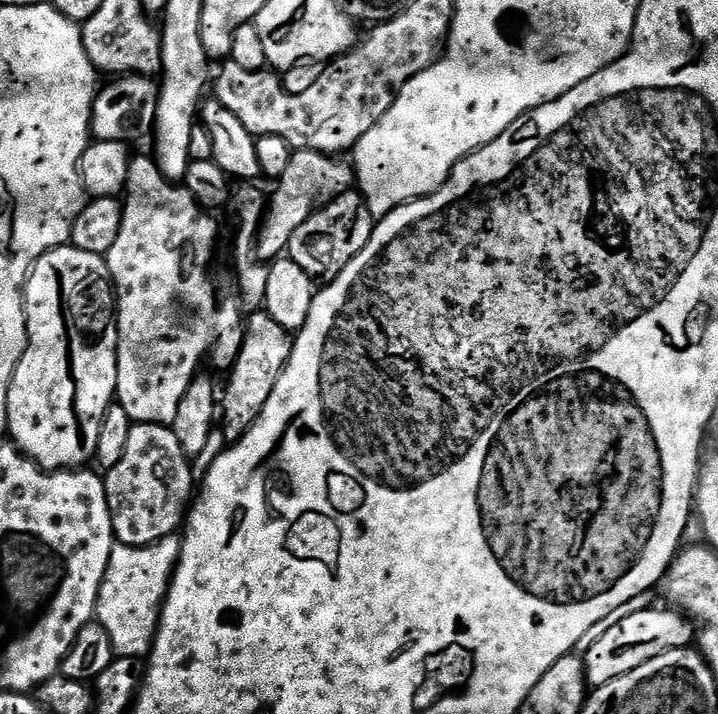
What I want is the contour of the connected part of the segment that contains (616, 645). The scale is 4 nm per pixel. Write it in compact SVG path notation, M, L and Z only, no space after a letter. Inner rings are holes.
M641 607L639 612L630 614L630 618L622 618L618 626L610 626L610 630L606 630L606 634L602 634L602 638L598 638L598 642L583 653L584 673L593 689L622 678L622 674L630 674L630 670L638 670L642 662L650 662L650 658L658 654L689 647L691 640L688 639L694 636L694 628L688 625L689 617L679 610L663 607Z

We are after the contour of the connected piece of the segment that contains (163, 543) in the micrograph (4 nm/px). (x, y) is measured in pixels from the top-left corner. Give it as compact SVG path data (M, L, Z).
M173 534L144 548L119 542L112 547L112 557L98 594L95 619L112 635L112 651L116 656L144 658L151 653L172 573L180 561L180 542L181 537Z

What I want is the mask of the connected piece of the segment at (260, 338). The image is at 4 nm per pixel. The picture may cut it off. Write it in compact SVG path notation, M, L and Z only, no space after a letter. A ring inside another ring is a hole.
M261 310L247 317L244 345L227 373L228 385L222 388L222 428L224 424L224 436L228 442L241 440L262 414L288 364L293 343L293 333L276 322L268 311Z

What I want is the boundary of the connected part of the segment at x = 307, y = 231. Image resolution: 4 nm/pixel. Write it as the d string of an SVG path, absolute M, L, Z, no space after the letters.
M349 190L334 198L325 208L318 208L313 216L302 222L302 226L298 226L298 230L294 230L294 238L290 238L288 243L287 255L298 266L302 266L314 281L335 280L364 249L366 242L370 242L373 227L374 213L368 208L368 201L359 191Z

